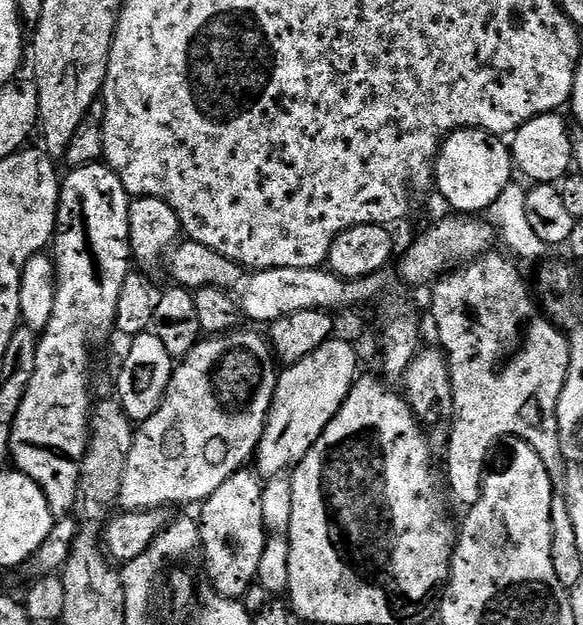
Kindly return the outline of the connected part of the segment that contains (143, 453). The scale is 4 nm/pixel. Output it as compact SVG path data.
M243 331L208 335L178 361L161 406L138 425L133 450L129 450L129 462L125 466L125 478L121 478L117 504L122 511L147 512L171 504L198 505L207 500L225 478L240 471L246 465L243 463L254 457L277 390L280 369L268 337Z

